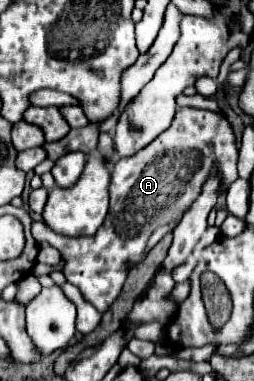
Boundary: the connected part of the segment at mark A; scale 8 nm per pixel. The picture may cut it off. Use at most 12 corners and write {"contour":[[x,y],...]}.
{"contour":[[180,108],[114,164],[106,222],[68,238],[32,222],[106,312],[130,266],[218,176],[238,178],[224,112]]}

